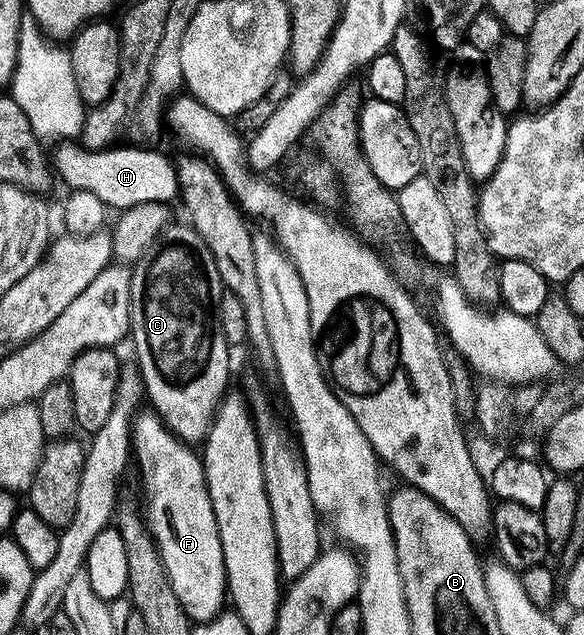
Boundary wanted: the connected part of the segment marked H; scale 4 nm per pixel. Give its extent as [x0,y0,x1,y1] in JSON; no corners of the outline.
[50,141,178,212]

